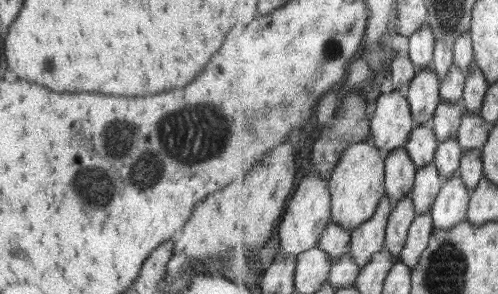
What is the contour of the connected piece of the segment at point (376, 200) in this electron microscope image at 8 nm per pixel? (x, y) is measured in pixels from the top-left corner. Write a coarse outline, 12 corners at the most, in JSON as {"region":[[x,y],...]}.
{"region":[[352,144],[331,179],[334,221],[356,230],[388,197],[387,154]]}

